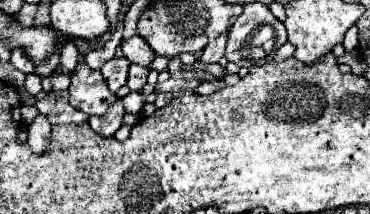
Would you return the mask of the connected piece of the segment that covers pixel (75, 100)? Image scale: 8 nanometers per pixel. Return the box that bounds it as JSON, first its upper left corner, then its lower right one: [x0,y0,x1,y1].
[70,63,118,115]

